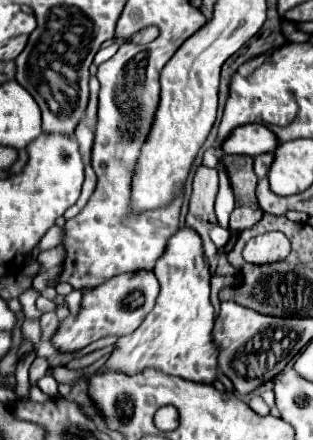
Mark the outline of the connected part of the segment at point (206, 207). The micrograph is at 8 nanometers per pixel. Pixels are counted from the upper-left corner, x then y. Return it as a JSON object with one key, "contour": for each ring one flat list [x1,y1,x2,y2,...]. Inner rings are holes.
{"contour":[[207,166,197,168,195,180,193,180,193,194,189,200,189,214,185,222,187,228,193,228,201,236,203,252,207,258,211,258,217,252,215,244,209,240,209,230,217,226,217,218,213,212,217,182,219,182,219,176,215,168,207,168]]}

